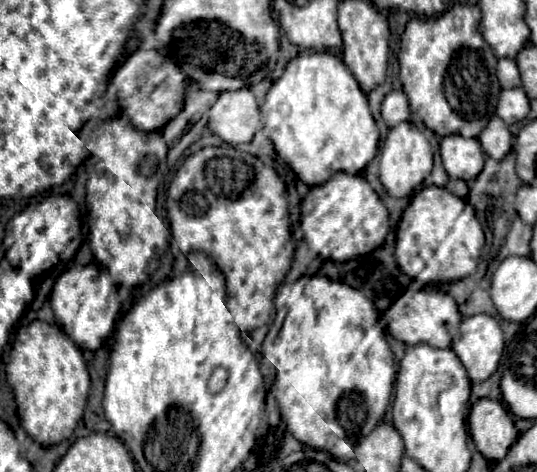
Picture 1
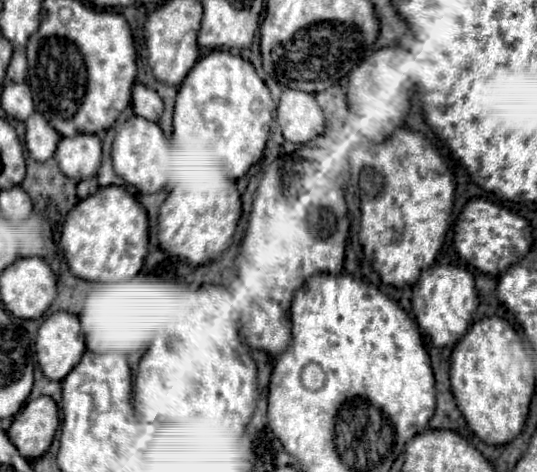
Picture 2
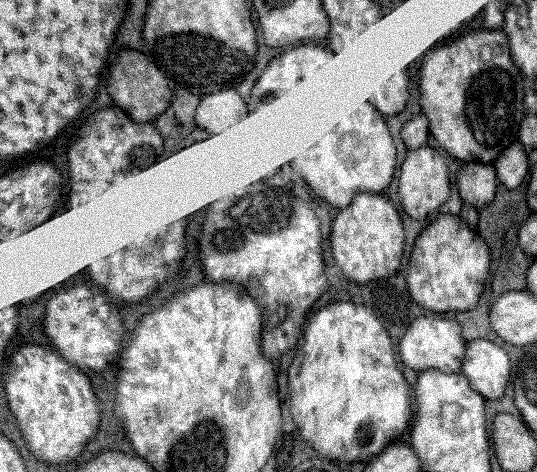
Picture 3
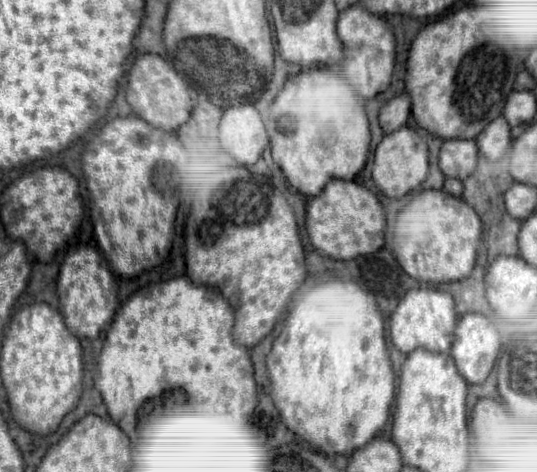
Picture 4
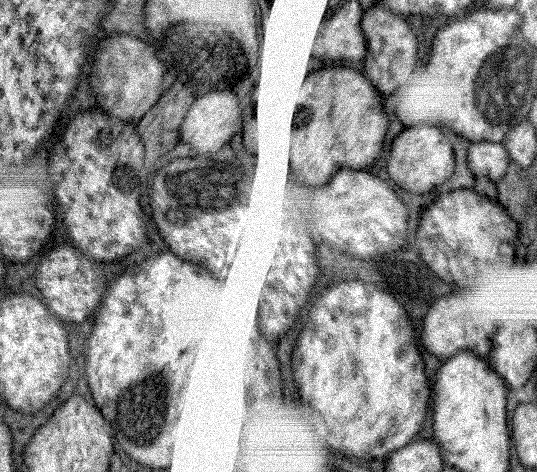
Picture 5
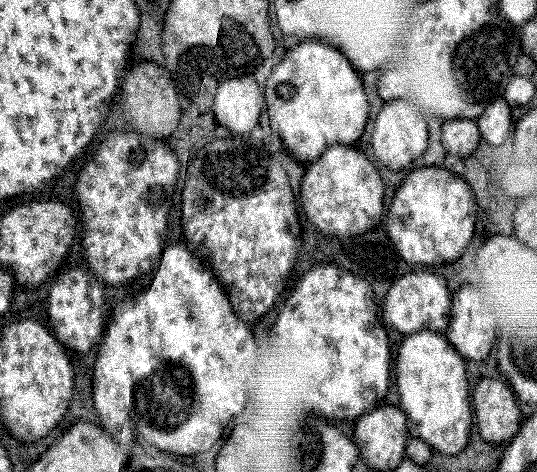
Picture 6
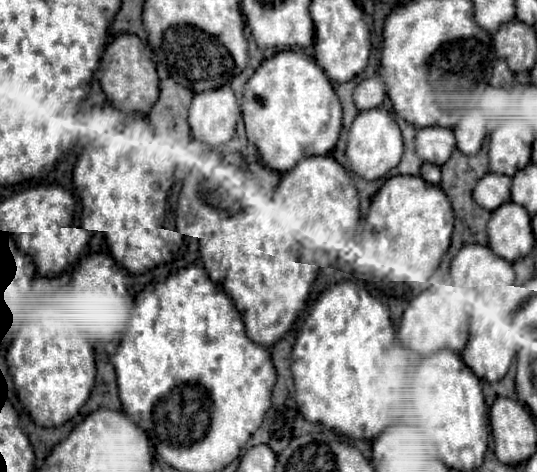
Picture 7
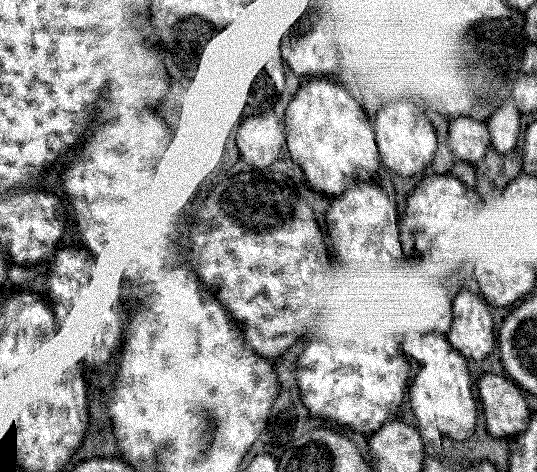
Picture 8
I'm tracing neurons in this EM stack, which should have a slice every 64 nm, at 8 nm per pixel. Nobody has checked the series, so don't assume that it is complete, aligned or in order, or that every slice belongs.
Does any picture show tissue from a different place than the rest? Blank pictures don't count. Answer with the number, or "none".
none

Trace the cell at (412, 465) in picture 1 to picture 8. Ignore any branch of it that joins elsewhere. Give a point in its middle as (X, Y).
(434, 471)

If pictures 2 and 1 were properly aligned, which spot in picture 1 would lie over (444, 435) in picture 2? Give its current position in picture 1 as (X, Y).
(98, 436)

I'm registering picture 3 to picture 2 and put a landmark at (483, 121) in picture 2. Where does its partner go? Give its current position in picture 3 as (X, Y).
(46, 95)

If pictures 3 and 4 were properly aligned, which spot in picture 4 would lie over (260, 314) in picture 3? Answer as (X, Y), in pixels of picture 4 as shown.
(236, 308)

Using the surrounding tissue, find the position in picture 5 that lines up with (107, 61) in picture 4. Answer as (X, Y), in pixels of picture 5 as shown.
(69, 47)

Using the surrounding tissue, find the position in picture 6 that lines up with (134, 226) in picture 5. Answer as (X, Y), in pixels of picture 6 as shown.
(155, 247)

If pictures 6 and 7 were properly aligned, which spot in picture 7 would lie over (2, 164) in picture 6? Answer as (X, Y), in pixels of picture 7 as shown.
(2, 150)

